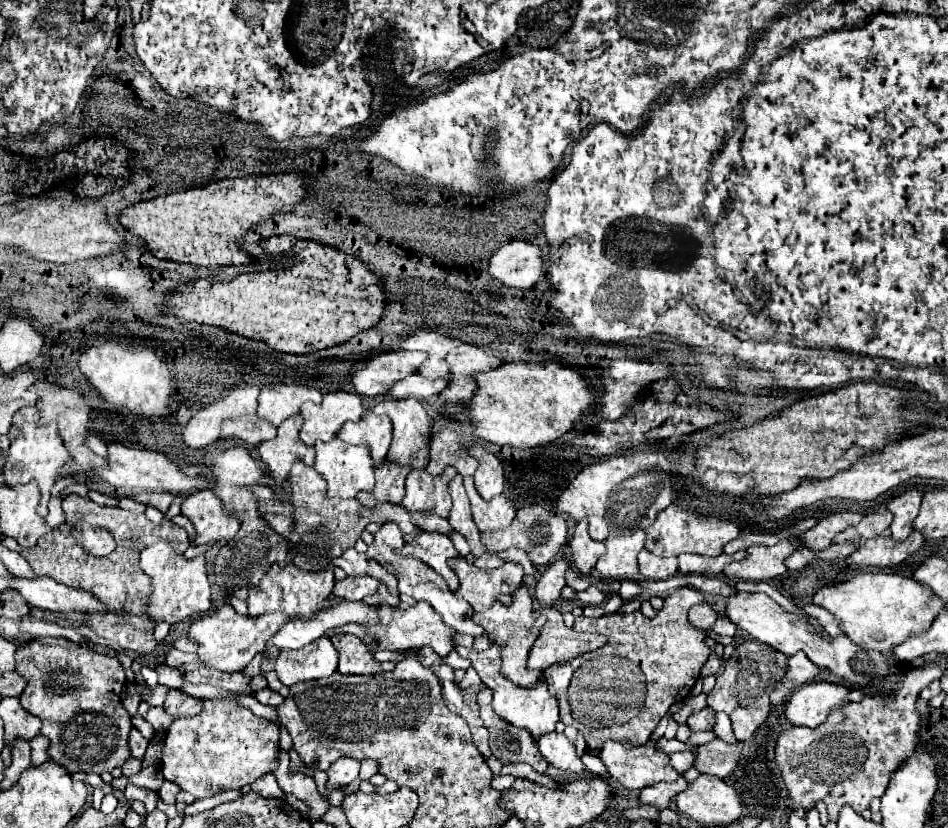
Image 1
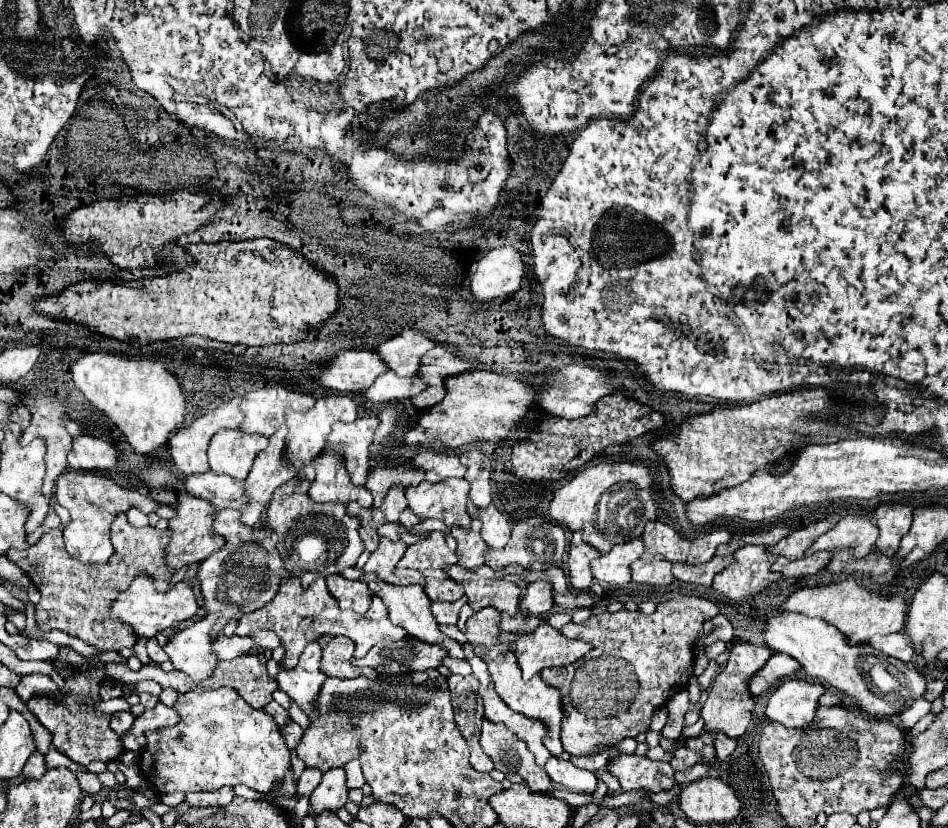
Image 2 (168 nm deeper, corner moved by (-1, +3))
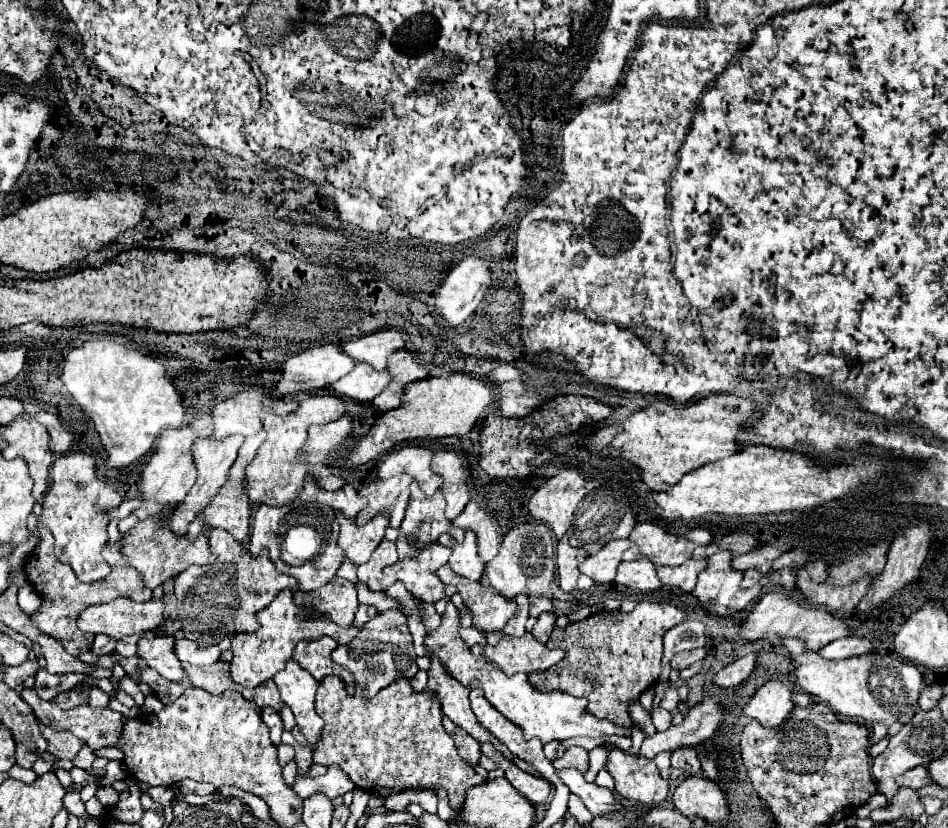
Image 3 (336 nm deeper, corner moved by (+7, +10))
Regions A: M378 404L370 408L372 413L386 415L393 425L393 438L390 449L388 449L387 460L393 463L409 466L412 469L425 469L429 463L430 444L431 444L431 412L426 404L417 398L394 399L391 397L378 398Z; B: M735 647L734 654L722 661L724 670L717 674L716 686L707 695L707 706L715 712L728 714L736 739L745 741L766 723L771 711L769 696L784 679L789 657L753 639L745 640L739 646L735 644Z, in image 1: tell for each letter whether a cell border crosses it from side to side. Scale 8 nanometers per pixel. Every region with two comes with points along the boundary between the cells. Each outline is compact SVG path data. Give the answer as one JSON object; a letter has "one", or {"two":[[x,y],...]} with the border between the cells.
{"A":"one","B":"one"}

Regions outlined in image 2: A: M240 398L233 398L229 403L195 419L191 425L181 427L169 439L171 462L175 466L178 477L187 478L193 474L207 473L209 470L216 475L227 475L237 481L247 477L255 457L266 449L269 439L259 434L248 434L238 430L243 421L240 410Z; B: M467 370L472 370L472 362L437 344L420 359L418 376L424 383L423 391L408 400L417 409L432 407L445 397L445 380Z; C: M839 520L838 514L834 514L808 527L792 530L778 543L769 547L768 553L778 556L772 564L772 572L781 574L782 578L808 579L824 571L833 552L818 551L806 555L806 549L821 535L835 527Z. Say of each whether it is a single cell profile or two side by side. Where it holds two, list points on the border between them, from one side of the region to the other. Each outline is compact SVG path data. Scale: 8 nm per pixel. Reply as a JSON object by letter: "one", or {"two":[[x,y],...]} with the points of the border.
{"A":{"two":[[237,429],[222,428],[210,440],[206,450],[210,469]]},"B":"one","C":{"two":[[805,554],[803,557],[793,559],[782,555],[778,556]]}}

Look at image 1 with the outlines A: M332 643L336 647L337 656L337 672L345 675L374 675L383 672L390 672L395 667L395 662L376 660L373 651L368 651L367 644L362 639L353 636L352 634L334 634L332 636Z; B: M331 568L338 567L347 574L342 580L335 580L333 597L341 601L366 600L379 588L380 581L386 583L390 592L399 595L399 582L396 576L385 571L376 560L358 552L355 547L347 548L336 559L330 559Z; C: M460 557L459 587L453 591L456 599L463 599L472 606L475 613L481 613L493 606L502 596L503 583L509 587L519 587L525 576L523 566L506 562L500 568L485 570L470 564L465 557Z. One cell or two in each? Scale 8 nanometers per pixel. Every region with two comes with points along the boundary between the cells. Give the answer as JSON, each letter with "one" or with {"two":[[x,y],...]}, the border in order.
{"A":"one","B":{"two":[[347,575],[366,574],[375,577],[379,581]]},"C":"one"}

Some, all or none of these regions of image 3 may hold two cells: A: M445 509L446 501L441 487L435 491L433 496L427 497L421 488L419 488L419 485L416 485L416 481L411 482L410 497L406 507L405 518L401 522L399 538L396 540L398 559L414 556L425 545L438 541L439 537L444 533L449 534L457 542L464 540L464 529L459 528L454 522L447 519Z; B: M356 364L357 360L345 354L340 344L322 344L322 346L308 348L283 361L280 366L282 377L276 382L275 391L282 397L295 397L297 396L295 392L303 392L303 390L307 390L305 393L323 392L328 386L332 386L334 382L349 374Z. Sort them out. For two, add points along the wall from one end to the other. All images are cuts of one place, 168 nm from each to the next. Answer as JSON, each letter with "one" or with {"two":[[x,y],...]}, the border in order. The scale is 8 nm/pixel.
{"A":"one","B":"one"}

